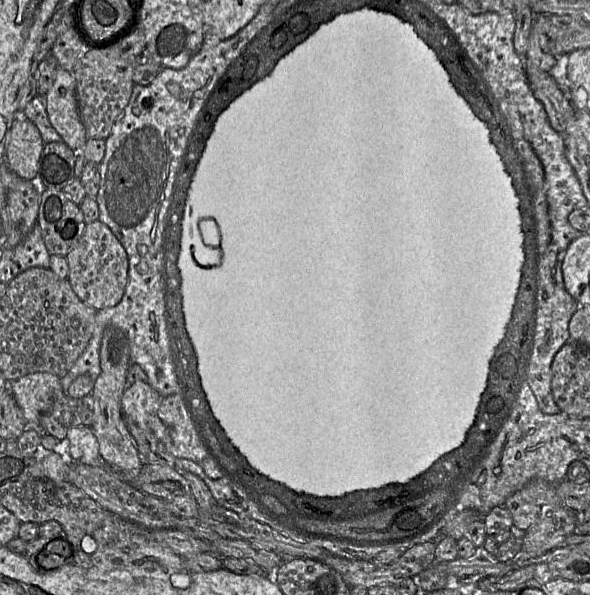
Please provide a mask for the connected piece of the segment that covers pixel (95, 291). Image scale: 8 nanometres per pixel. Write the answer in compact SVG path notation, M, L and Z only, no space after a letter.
M98 220L86 224L84 233L65 258L69 267L67 279L82 302L98 311L122 300L128 277L128 257L107 225Z

